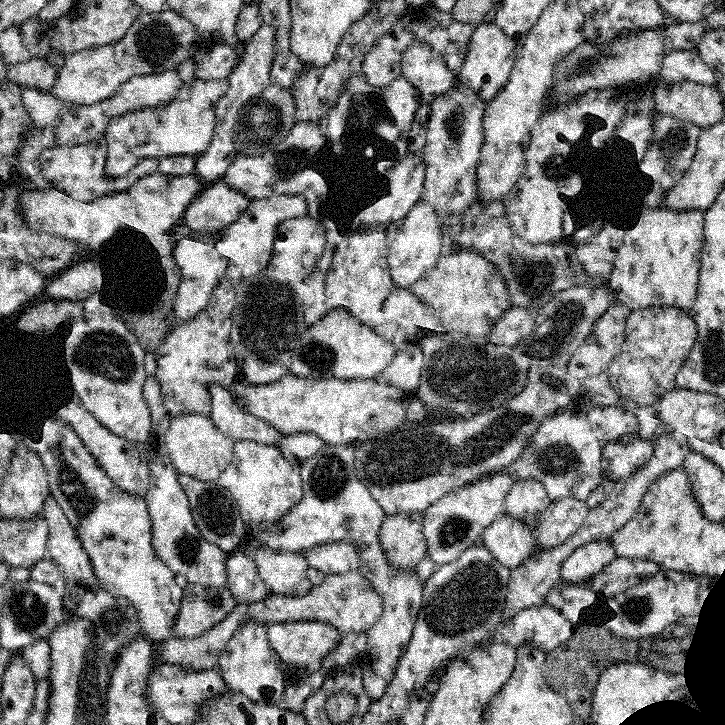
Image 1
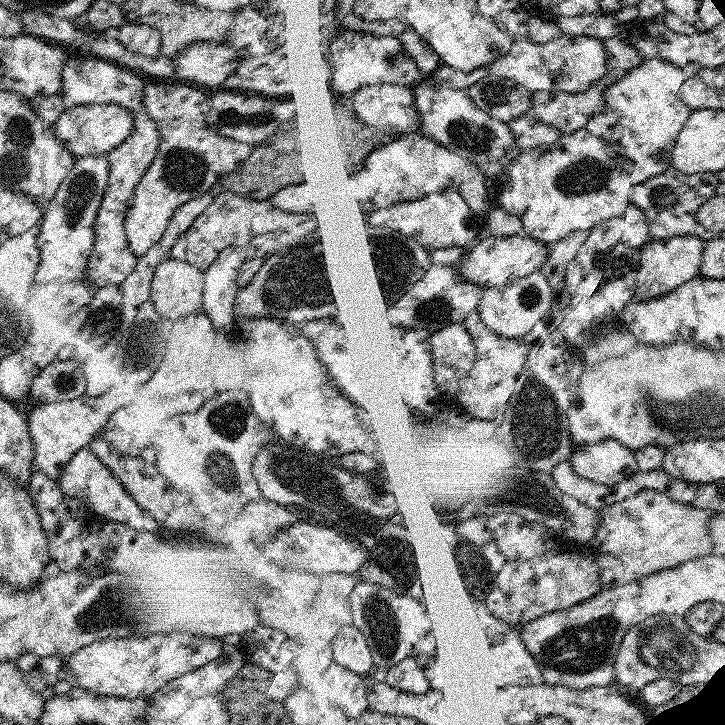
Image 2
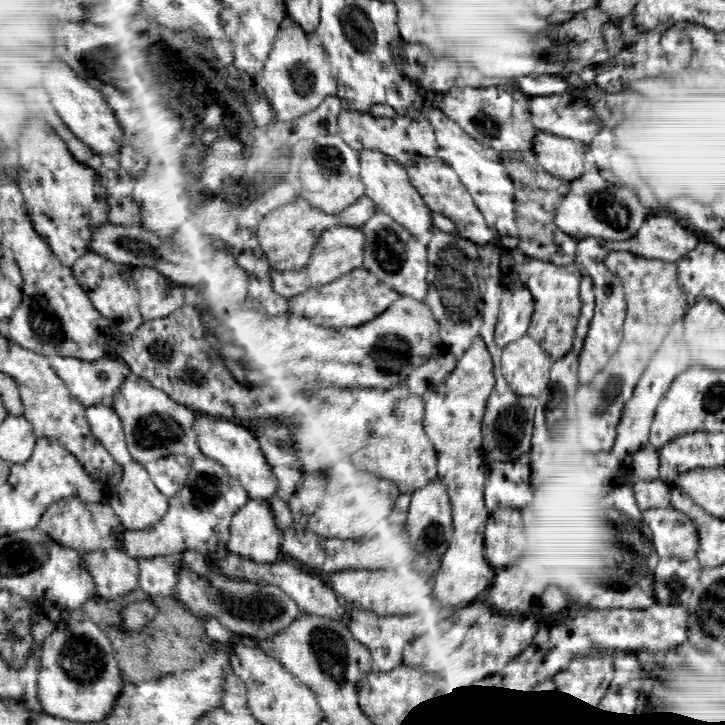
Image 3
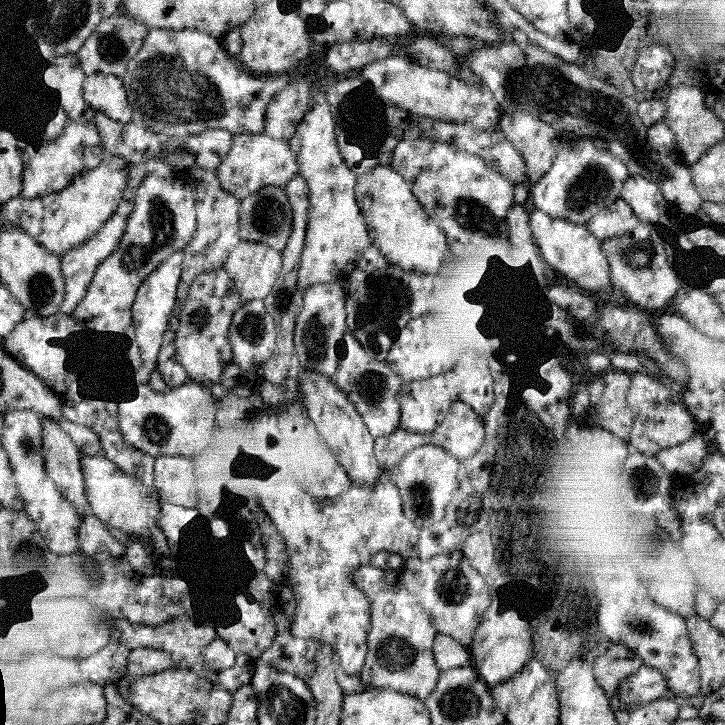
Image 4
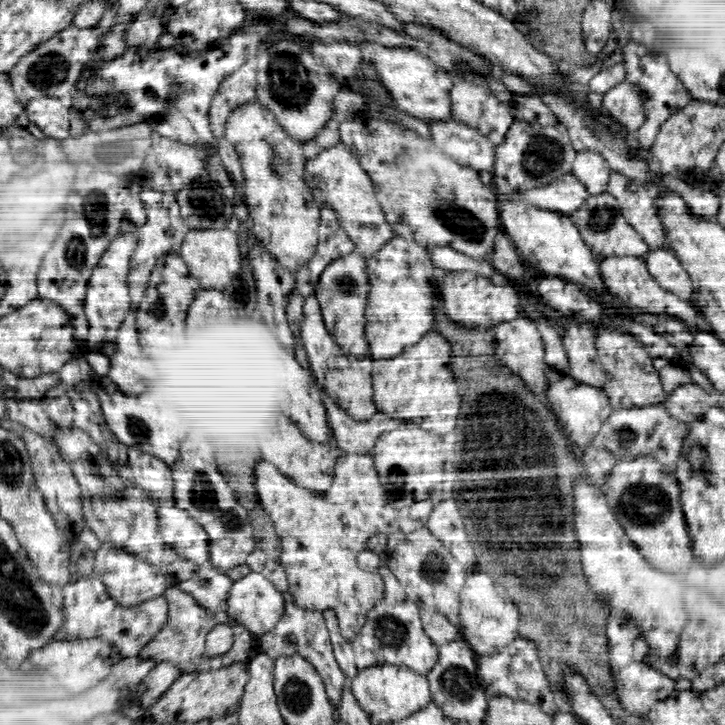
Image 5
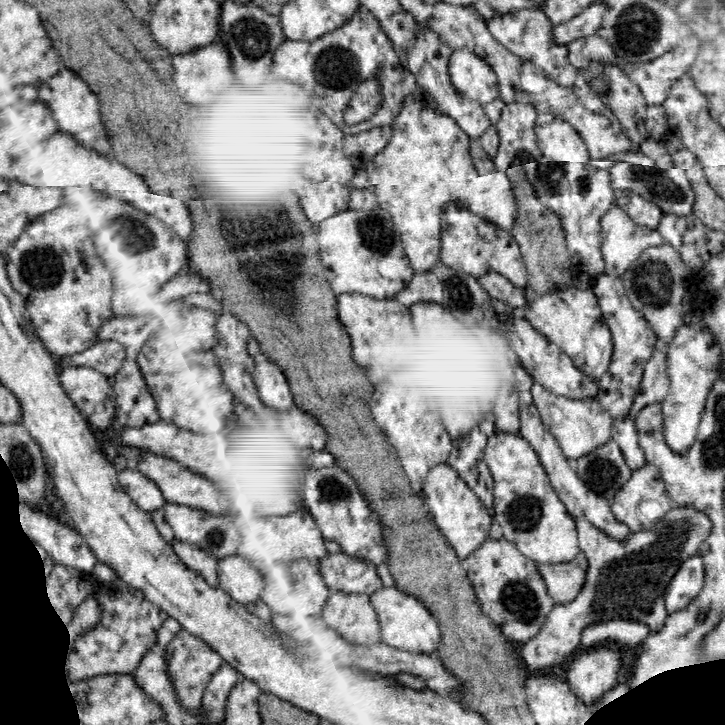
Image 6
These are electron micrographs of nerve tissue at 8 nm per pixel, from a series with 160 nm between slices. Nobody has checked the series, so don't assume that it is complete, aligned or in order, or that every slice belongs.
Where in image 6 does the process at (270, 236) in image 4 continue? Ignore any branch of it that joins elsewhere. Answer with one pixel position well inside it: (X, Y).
(605, 471)

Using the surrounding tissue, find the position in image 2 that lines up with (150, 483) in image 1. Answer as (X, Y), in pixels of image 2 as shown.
(123, 281)

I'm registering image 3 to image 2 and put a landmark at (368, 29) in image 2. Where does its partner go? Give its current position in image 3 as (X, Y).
(605, 95)

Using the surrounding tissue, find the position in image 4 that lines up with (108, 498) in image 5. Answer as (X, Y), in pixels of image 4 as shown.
(122, 489)

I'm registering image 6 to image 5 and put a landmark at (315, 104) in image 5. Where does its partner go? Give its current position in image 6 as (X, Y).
(496, 579)

